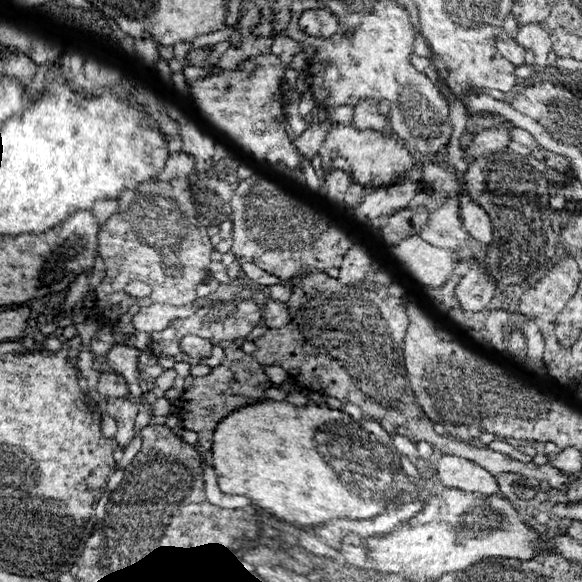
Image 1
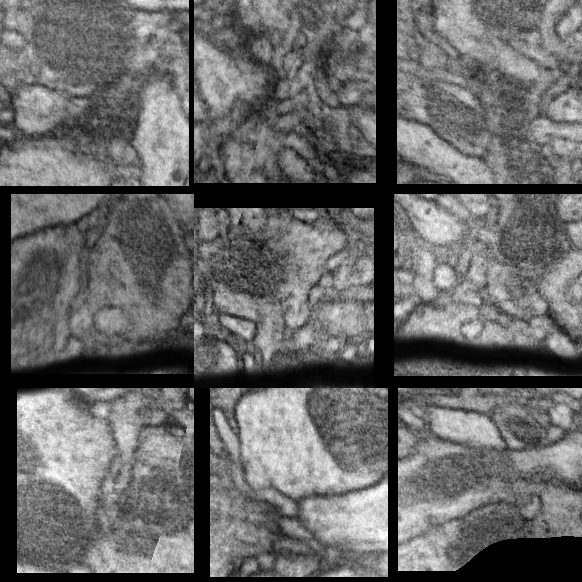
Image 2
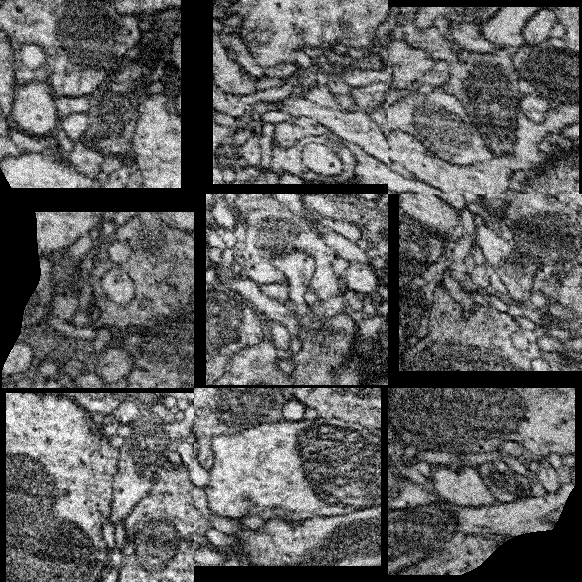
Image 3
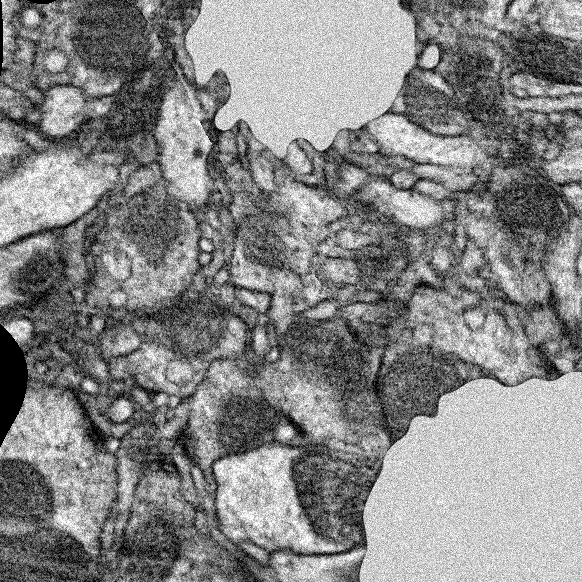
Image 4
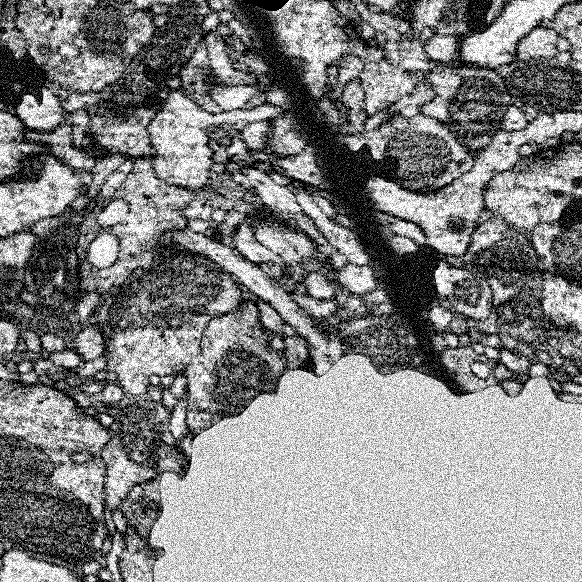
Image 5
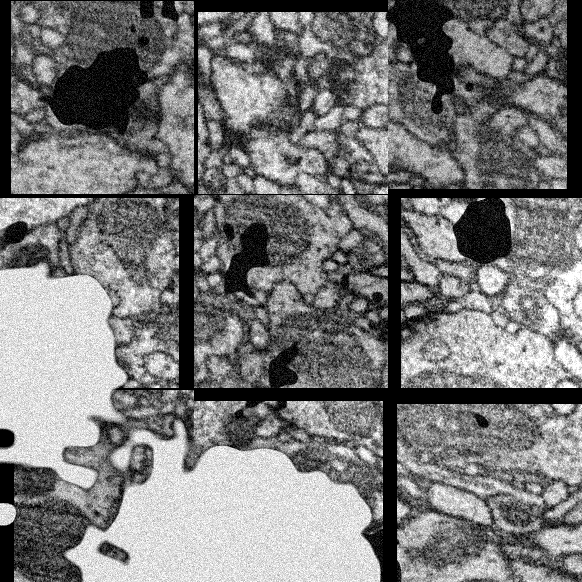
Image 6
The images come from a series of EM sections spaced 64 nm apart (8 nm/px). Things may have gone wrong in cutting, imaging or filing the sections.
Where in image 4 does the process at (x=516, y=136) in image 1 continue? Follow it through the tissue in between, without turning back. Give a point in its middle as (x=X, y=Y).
(x=540, y=120)

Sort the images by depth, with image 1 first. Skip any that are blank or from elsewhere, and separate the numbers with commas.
1, 6, 2, 4, 3, 5

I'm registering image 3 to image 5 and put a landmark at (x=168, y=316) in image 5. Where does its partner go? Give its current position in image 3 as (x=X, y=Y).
(x=184, y=362)

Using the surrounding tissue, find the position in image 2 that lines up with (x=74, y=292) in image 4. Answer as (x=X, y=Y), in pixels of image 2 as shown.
(x=59, y=307)

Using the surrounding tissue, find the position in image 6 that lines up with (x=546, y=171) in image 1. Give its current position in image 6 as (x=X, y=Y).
(x=537, y=162)

